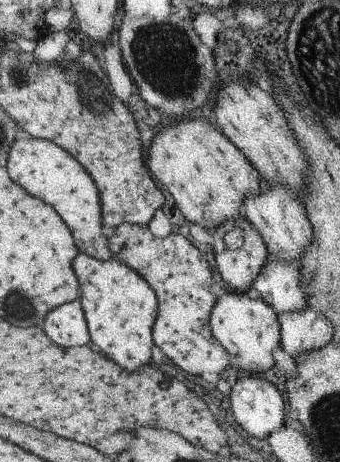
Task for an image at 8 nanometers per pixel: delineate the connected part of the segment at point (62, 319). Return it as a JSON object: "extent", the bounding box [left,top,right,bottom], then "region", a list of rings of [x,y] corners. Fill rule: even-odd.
{"extent":[41,298,91,348],"region":[[[78,298],[51,309],[43,317],[41,328],[57,346],[63,348],[91,343]]]}

